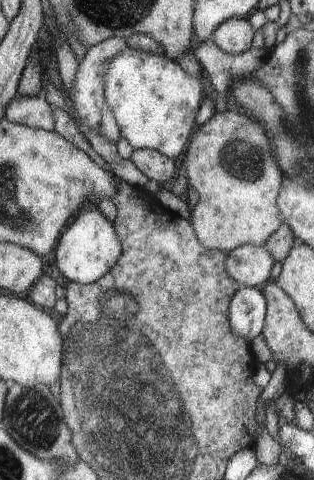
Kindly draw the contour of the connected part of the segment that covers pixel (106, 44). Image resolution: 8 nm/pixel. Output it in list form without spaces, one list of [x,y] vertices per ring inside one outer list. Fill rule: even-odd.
[[[110,37],[105,39],[102,43],[92,45],[85,52],[82,60],[77,64],[76,74],[74,74],[74,82],[70,84],[70,88],[67,89],[70,92],[68,96],[70,102],[73,104],[73,108],[76,112],[76,118],[78,123],[86,126],[90,130],[98,133],[100,136],[106,138],[106,140],[116,146],[116,142],[119,138],[118,126],[114,122],[114,116],[110,114],[110,110],[104,102],[104,96],[102,94],[102,80],[104,80],[104,68],[108,66],[110,58],[120,54],[127,44],[124,38]]]

